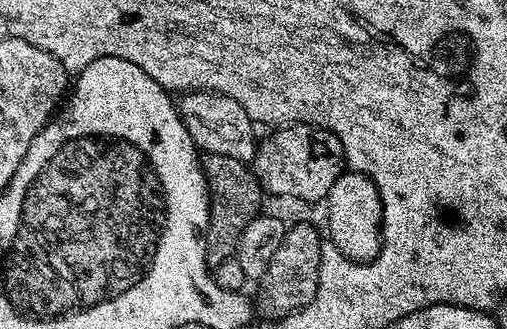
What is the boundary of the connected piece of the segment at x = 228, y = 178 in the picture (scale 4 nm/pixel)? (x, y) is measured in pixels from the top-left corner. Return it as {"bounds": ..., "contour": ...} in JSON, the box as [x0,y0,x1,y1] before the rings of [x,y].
{"bounds":[201,153,264,267],"contour":[[[207,153],[201,158],[201,163],[206,189],[210,193],[210,225],[204,234],[206,263],[213,267],[237,254],[244,227],[248,227],[248,223],[252,223],[252,219],[256,219],[263,212],[264,190],[258,182],[258,176],[247,162],[232,159],[228,155]]]}

